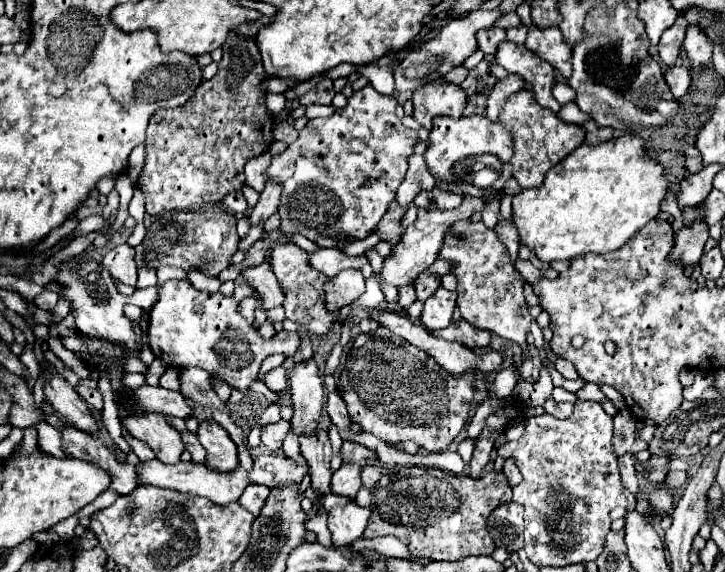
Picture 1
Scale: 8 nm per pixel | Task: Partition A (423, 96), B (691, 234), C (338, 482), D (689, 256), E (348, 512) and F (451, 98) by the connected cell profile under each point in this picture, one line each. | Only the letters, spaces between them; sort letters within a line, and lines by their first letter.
A F
B D
C
E

